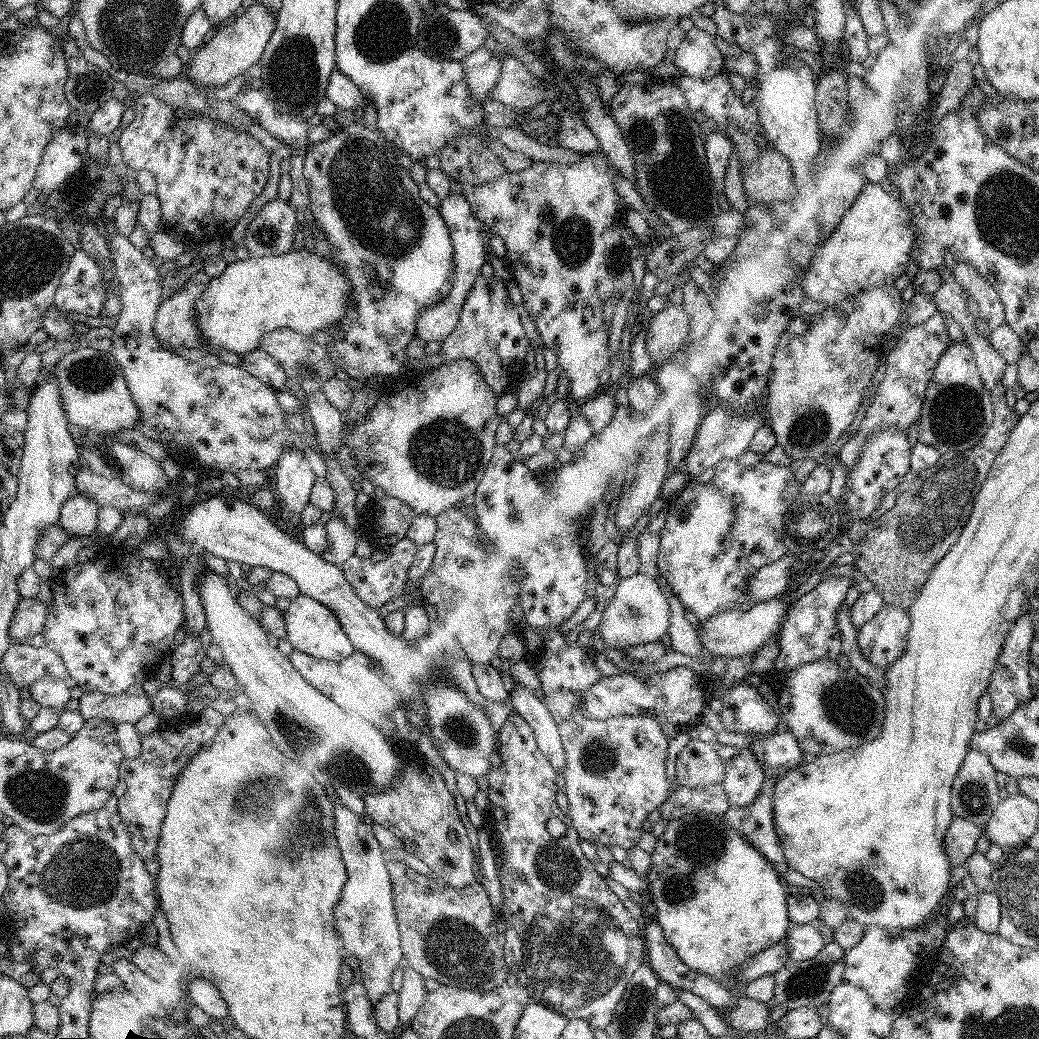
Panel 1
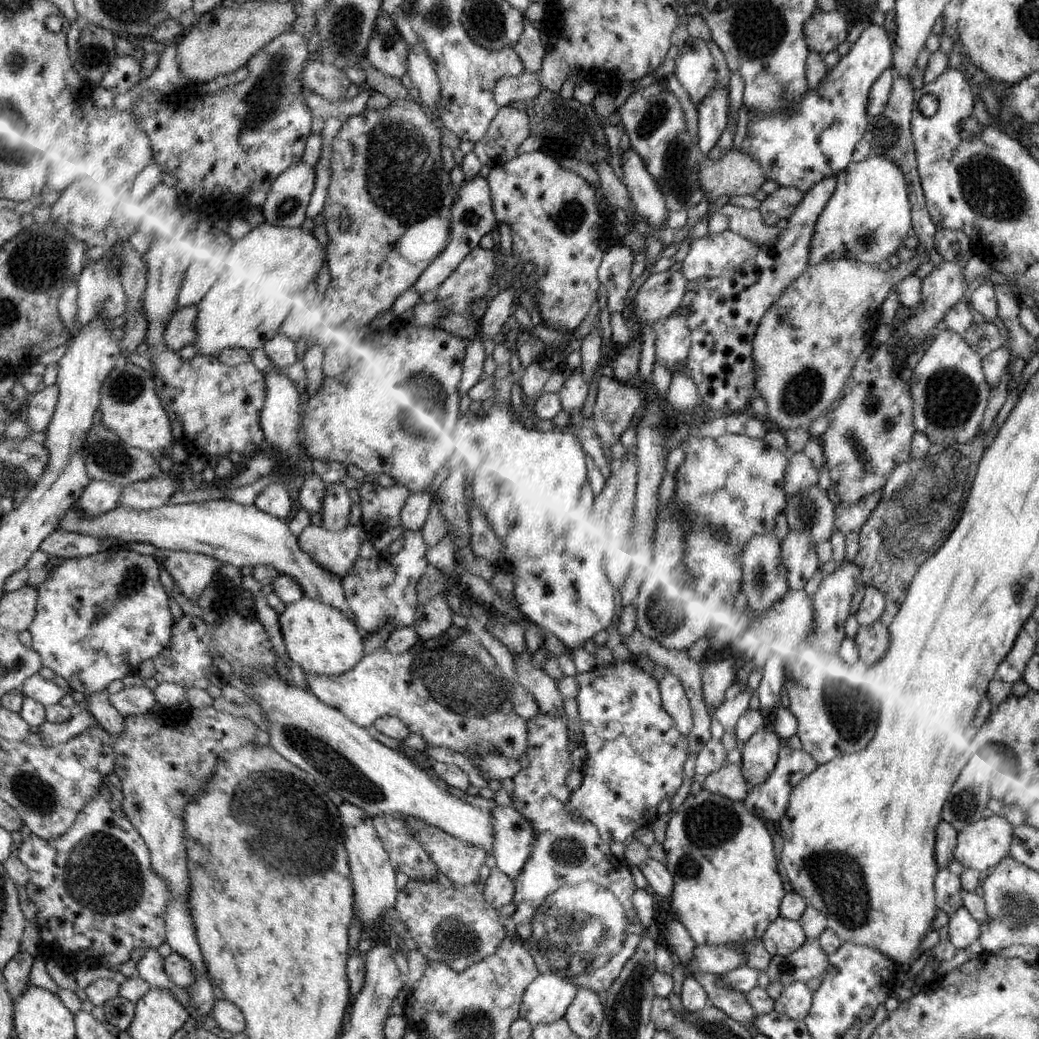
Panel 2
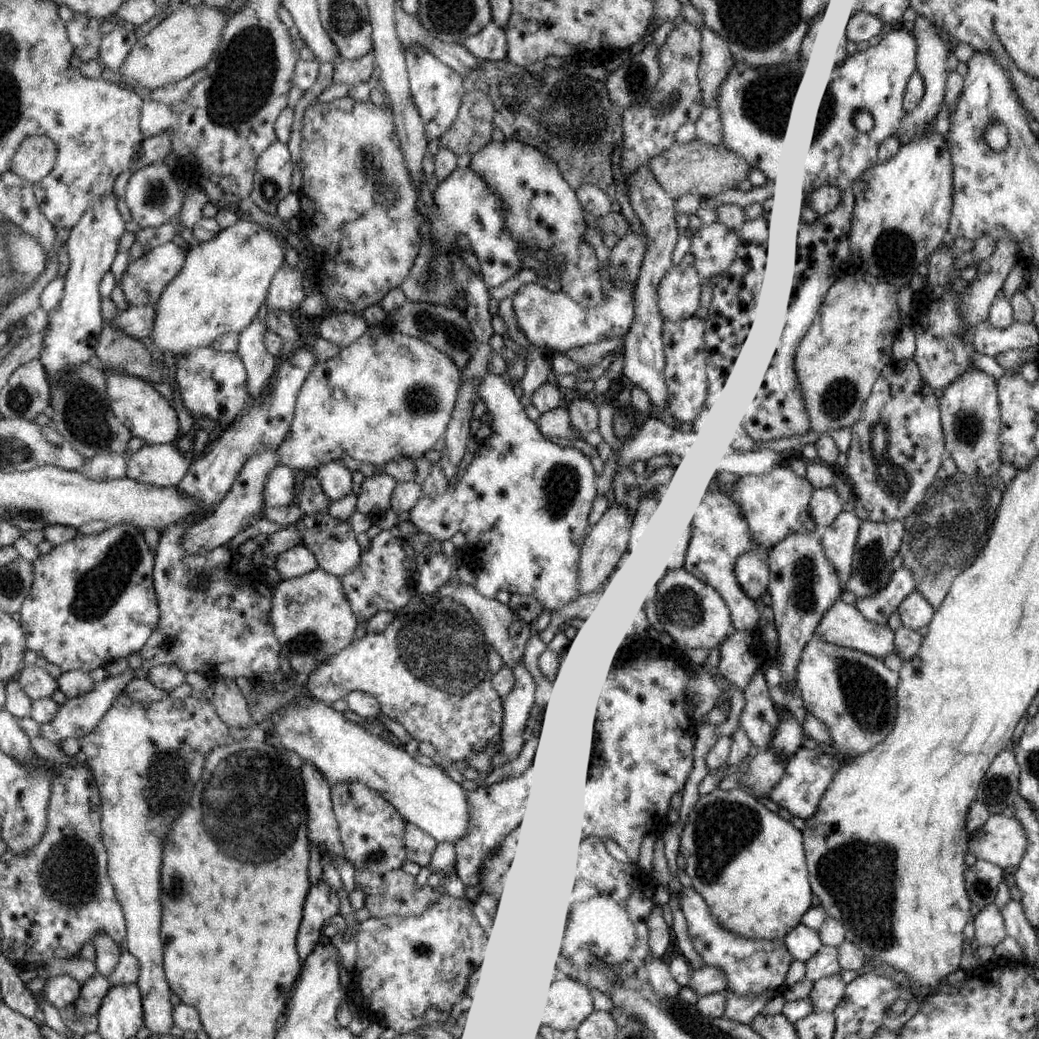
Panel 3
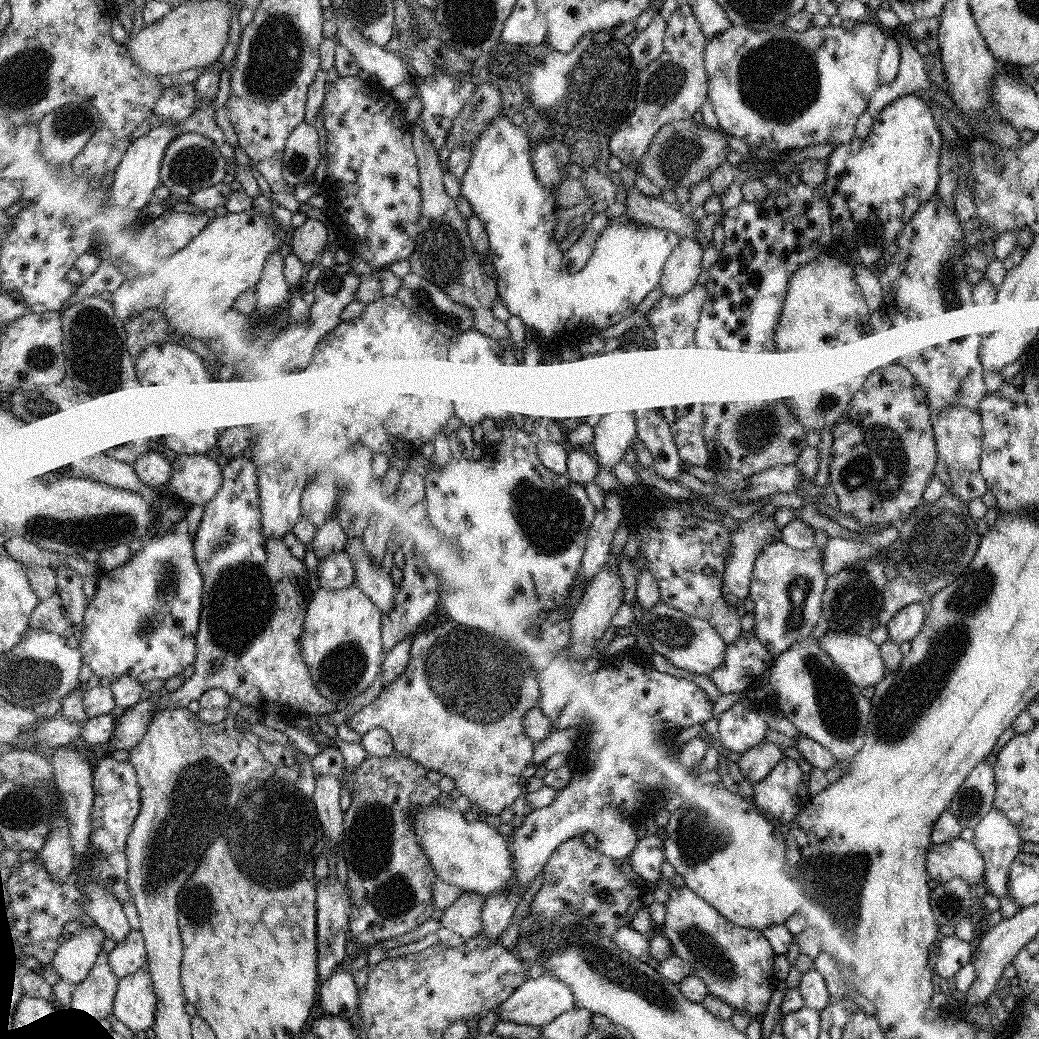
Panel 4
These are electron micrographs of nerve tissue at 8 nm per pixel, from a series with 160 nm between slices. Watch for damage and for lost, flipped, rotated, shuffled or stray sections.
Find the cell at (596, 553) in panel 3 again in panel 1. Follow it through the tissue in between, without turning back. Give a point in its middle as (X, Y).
(652, 471)

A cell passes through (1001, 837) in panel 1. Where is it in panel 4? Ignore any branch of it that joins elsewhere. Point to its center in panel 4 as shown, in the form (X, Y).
(956, 859)

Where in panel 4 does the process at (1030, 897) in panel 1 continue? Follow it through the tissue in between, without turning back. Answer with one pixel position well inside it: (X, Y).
(998, 843)

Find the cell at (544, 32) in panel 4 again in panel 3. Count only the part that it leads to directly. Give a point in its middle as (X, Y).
(493, 45)

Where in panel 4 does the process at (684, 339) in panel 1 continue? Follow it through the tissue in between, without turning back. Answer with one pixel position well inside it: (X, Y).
(679, 273)

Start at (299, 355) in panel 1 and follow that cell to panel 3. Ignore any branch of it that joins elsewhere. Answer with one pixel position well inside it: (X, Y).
(288, 290)

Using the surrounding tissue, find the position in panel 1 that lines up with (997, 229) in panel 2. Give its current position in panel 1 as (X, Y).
(1013, 250)

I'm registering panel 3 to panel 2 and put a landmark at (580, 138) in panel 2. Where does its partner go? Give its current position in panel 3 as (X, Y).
(558, 127)

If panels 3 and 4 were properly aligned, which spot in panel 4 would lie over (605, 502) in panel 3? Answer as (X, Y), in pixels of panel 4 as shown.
(609, 541)

